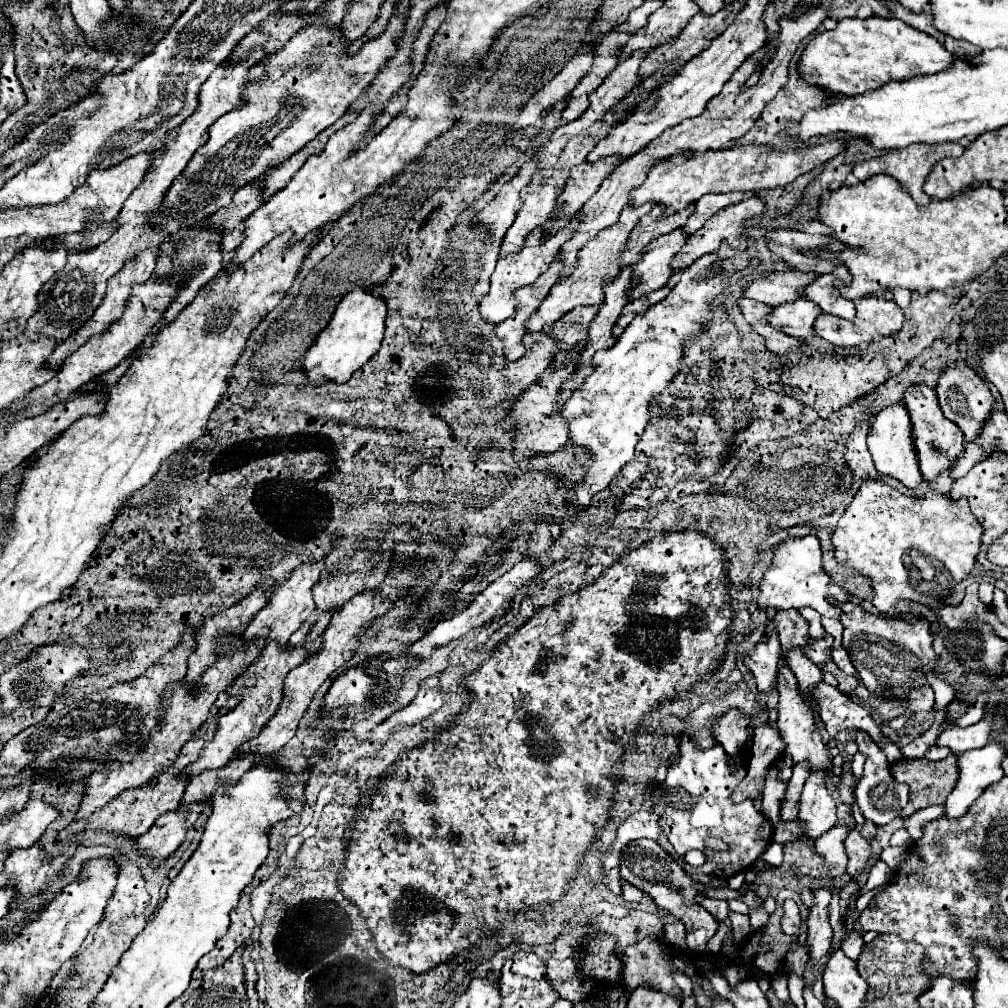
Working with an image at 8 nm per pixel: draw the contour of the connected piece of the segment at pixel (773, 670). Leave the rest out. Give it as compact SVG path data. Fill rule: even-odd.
M778 635L762 637L762 641L744 657L746 667L752 671L760 693L770 693L776 689L776 673L780 671L780 643Z

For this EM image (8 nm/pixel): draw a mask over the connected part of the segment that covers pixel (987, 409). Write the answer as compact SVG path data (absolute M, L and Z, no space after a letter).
M958 363L956 367L948 367L942 377L940 383L936 387L938 393L938 401L940 401L940 409L944 411L944 417L950 419L952 423L956 423L960 427L960 431L964 433L966 441L976 441L976 437L982 433L984 429L984 421L988 419L988 415L994 411L994 395L990 393L988 385L984 379L980 379L970 367L966 367L964 363Z

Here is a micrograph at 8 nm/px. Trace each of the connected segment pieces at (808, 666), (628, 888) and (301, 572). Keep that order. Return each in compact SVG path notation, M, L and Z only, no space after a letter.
M790 649L786 659L790 661L788 667L794 671L794 675L798 679L800 691L812 691L812 687L816 683L822 683L822 669L818 665L814 665L800 649Z
M622 881L622 887L624 887L624 901L628 901L628 903L640 903L642 901L644 893L640 889L636 889L634 885L630 885L626 881Z
M324 561L320 563L312 563L312 565L302 565L302 567L298 567L296 569L296 573L294 575L290 575L290 579L282 585L282 587L278 587L276 591L274 591L274 595L272 595L272 599L268 601L268 605L262 609L262 611L258 611L256 613L256 617L252 619L252 625L248 625L248 631L244 631L244 635L246 633L252 633L250 637L244 637L244 639L248 639L248 643L252 643L252 639L256 639L256 635L264 629L264 627L268 627L270 629L270 633L268 633L268 637L266 637L266 643L270 643L270 641L278 641L280 645L286 645L288 643L288 639L290 639L290 635L296 631L296 629L300 629L300 625L304 623L304 619L314 611L314 601L312 601L312 587L314 587L314 583L320 579L320 571L324 569Z

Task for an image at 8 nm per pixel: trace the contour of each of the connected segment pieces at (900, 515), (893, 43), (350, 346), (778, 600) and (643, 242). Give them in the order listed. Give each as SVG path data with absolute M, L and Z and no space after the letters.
M864 481L846 513L838 521L832 543L836 549L836 559L846 561L848 567L854 567L858 573L872 579L872 587L876 589L874 607L880 613L888 613L900 601L922 603L928 609L940 611L942 607L946 607L944 599L950 595L950 591L972 573L976 555L982 547L982 533L984 529L980 527L964 499L952 501L950 497L944 497L936 491L930 491L922 499L914 499L884 483Z
M842 19L836 29L818 33L804 49L798 61L800 75L832 93L846 97L884 87L890 81L906 81L918 75L932 75L954 65L956 57L934 37L916 31L900 19Z
M358 287L350 291L336 307L336 313L328 327L318 335L316 343L304 355L304 371L310 383L324 383L336 381L344 383L350 375L360 369L378 349L384 337L384 319L386 319L386 303L382 297L372 295L368 289Z
M806 535L802 539L788 539L782 545L776 547L774 551L774 561L772 567L764 573L760 581L762 595L758 599L760 609L802 609L802 607L812 607L816 609L822 617L832 617L840 619L842 611L836 603L846 603L850 599L850 591L842 587L842 599L832 599L832 587L836 585L834 577L824 571L822 565L822 549L818 543L816 535Z
M694 203L692 207L686 207L684 211L676 211L672 215L666 215L664 207L654 207L646 217L642 217L642 221L638 223L638 227L632 231L630 241L628 241L628 249L622 253L622 263L634 263L636 259L640 259L640 251L644 251L644 247L654 241L656 237L670 233L678 227L684 227L686 219L694 213Z

